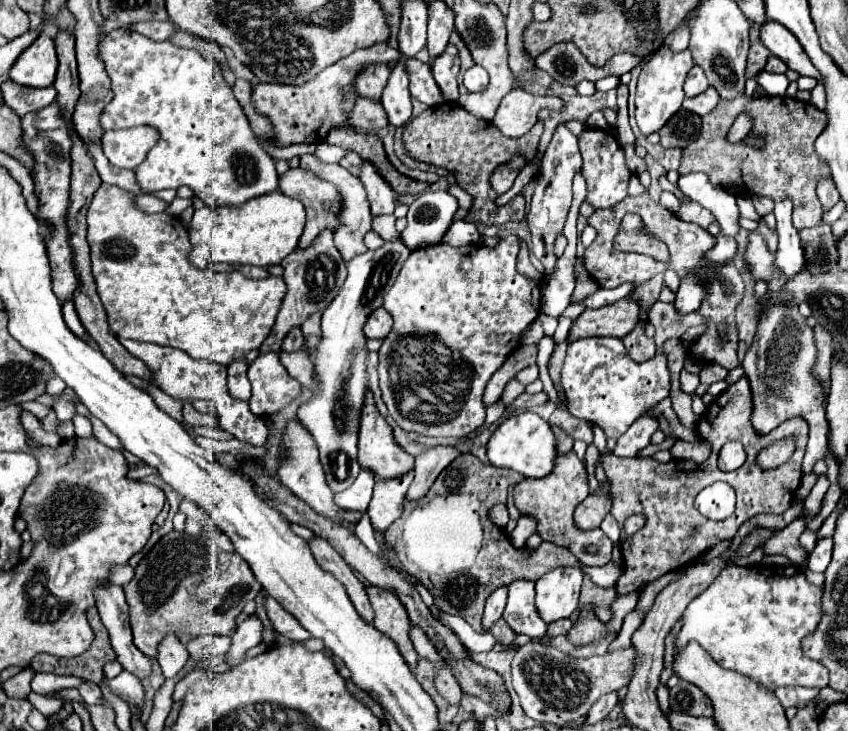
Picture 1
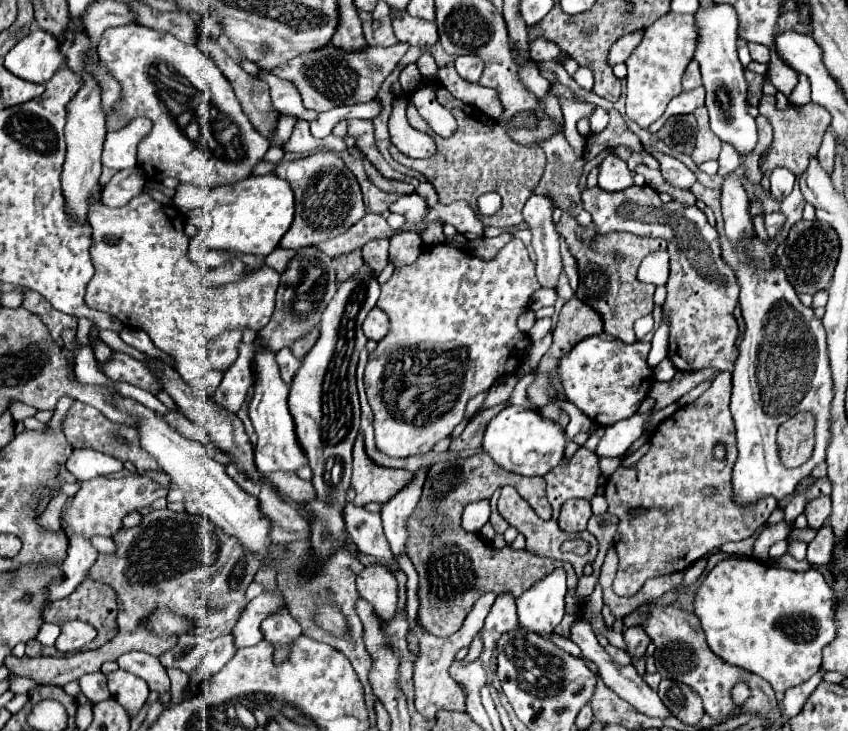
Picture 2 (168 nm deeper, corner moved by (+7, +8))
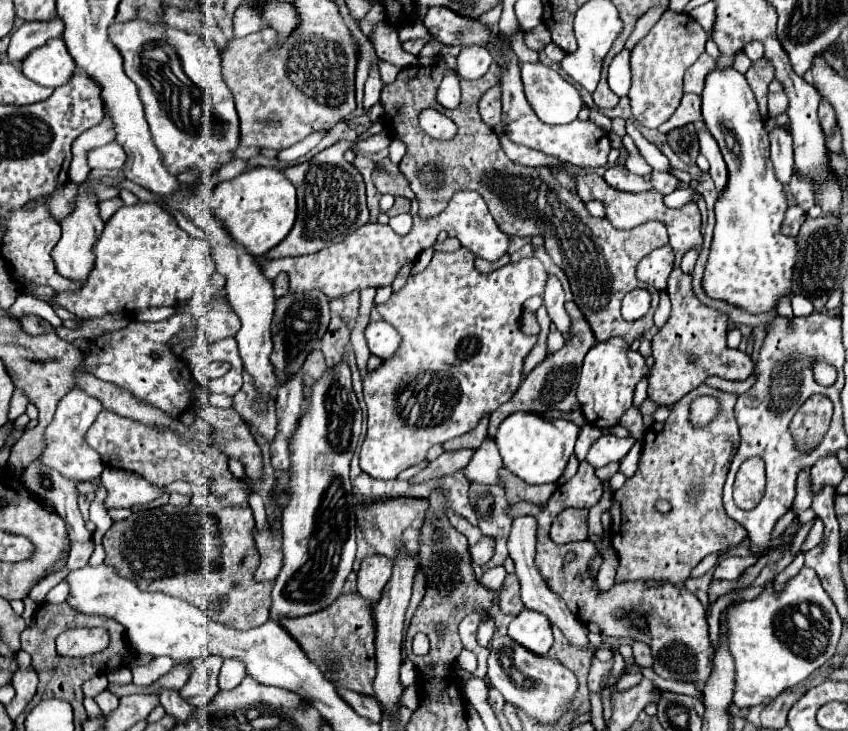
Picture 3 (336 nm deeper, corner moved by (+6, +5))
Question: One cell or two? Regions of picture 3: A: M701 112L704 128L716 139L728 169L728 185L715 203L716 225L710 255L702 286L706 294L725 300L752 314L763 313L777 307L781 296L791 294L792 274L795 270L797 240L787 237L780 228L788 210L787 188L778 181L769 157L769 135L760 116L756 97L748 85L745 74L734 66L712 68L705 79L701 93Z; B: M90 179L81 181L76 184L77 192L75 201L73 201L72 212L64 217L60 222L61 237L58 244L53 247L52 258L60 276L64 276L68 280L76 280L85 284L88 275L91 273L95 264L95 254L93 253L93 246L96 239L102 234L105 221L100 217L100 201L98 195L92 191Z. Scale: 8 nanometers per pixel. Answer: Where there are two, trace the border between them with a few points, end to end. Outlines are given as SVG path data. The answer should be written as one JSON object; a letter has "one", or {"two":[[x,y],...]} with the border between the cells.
{"A":"one","B":"one"}

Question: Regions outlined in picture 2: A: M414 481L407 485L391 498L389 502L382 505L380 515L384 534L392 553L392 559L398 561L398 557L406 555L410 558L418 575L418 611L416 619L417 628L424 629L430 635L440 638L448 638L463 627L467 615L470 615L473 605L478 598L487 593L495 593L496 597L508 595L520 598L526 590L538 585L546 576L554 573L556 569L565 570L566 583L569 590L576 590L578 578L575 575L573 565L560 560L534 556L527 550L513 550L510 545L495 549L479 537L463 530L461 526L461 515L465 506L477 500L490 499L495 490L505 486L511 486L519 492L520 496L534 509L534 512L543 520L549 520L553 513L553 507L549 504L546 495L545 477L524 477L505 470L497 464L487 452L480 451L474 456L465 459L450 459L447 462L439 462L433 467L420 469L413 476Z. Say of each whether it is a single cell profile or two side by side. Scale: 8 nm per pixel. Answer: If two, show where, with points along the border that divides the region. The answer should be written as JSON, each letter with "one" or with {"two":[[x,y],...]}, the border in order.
{"A":{"two":[[428,468],[421,486],[418,502],[407,521],[406,554]]}}

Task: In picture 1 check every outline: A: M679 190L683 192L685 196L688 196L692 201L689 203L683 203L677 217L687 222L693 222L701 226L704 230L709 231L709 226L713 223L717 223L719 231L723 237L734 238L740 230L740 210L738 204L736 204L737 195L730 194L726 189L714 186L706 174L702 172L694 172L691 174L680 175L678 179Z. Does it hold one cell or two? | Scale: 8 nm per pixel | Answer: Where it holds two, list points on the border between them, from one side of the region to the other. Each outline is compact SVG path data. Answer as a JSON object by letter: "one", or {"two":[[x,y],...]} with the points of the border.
{"A":{"two":[[692,201],[695,200],[703,205],[713,216],[715,222]]}}

